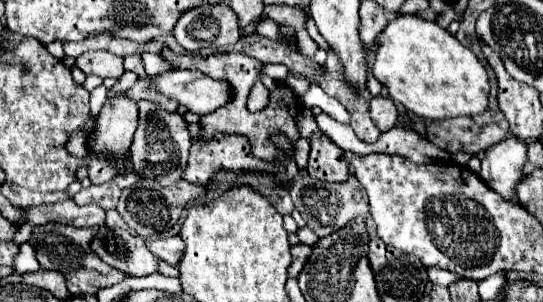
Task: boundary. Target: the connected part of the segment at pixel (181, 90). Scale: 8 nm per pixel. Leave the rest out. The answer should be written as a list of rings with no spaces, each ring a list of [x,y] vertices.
[[[168,70],[158,76],[152,76],[150,90],[156,94],[174,98],[180,106],[186,106],[188,112],[194,112],[198,116],[206,116],[206,114],[214,112],[216,108],[224,106],[224,102],[228,102],[228,86],[224,86],[224,82],[216,82],[216,80],[208,78],[206,74],[202,74],[198,70]]]

